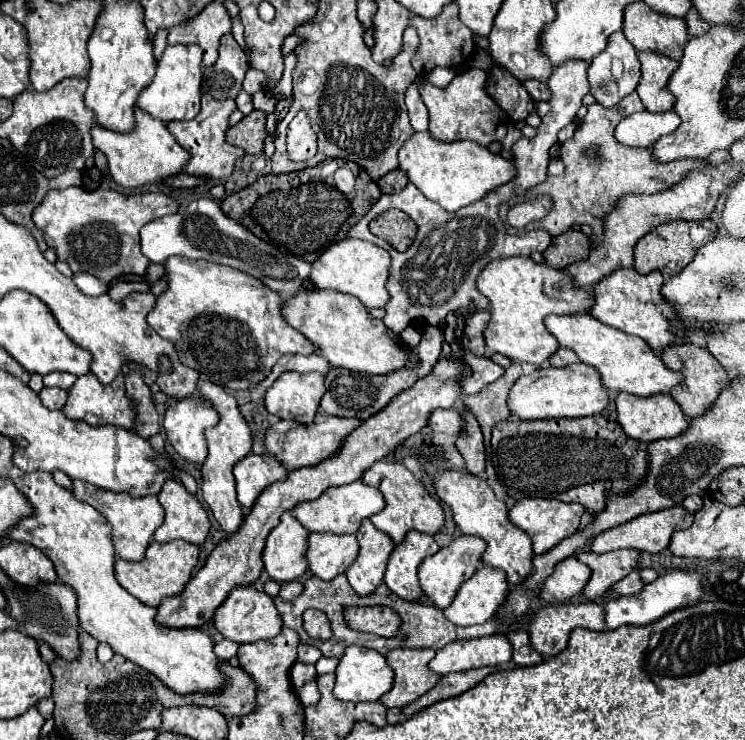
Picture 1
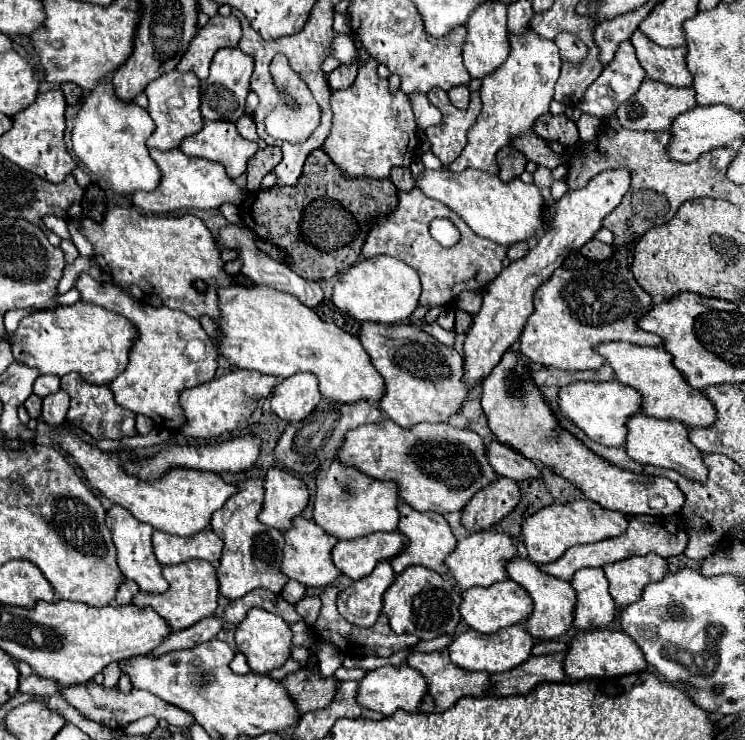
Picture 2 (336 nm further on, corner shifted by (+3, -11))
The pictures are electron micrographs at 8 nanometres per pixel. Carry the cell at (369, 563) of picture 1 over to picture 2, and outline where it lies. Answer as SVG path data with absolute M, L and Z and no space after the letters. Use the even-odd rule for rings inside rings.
M387 560L379 562L369 576L353 582L339 594L337 598L339 614L355 626L363 628L373 626L381 614L383 592L393 584L393 580L395 572L391 564Z

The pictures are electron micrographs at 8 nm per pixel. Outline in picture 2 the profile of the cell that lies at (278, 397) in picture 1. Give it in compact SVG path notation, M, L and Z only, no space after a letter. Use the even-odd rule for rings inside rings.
M295 374L285 378L281 384L273 388L271 408L279 418L287 422L299 422L313 412L319 400L321 400L321 392L315 376Z

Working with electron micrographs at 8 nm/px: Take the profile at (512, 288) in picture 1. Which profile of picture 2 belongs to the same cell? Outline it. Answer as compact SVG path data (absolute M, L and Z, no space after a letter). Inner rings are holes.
M557 268L553 276L535 292L535 312L529 316L525 330L521 334L521 352L537 364L559 368L559 370L599 370L605 364L605 358L595 352L595 346L601 342L623 340L637 346L661 346L663 338L643 332L639 328L639 318L643 318L653 308L653 298L637 284L633 274L627 272L609 272L603 268L585 268L585 270L567 270Z

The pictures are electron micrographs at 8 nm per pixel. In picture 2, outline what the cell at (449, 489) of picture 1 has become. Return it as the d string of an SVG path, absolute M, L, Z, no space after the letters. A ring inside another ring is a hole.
M519 556L507 564L507 572L509 572L509 578L515 580L519 586L523 586L529 592L529 596L533 598L535 610L529 616L529 620L525 622L525 628L531 632L533 638L553 640L553 638L563 636L573 626L573 610L575 610L577 600L575 600L575 590L569 582L541 574L537 564L533 564L529 560L521 560Z

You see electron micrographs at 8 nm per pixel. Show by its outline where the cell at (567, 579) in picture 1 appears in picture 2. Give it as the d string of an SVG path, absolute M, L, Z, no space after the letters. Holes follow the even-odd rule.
M581 568L571 584L577 592L575 628L595 630L615 618L615 602L609 596L609 580L603 568Z

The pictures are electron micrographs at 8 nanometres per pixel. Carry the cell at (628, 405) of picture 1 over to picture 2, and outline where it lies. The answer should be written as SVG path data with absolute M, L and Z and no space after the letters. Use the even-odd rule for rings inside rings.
M643 412L631 416L627 426L629 426L629 434L627 434L625 450L633 460L637 460L641 464L651 464L651 466L661 466L661 468L675 470L675 472L683 474L685 478L697 480L701 484L707 480L709 470L703 464L703 454L689 442L689 428L687 426L683 426L675 420L651 418Z

